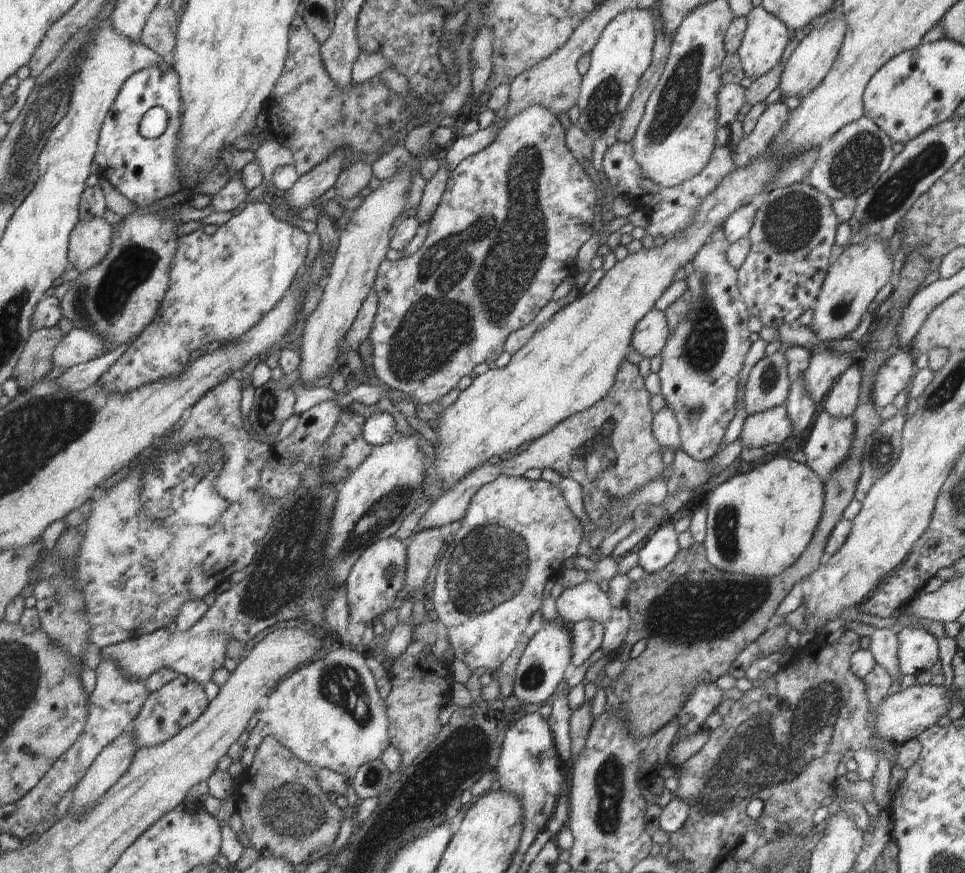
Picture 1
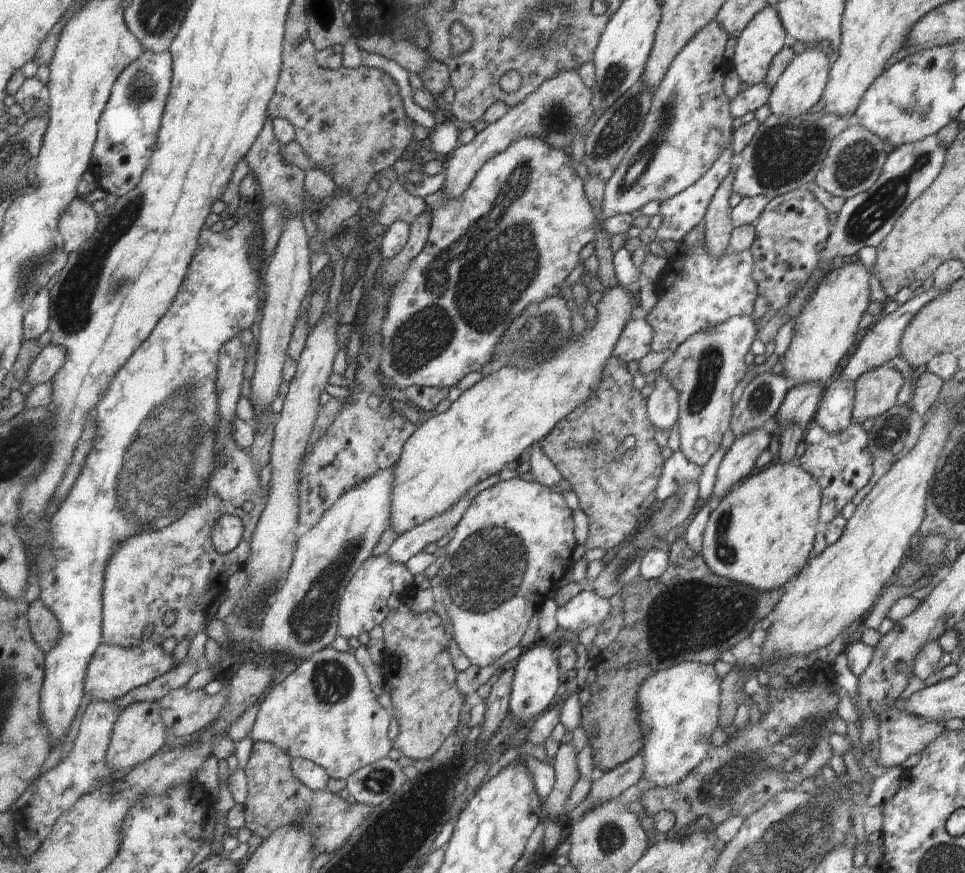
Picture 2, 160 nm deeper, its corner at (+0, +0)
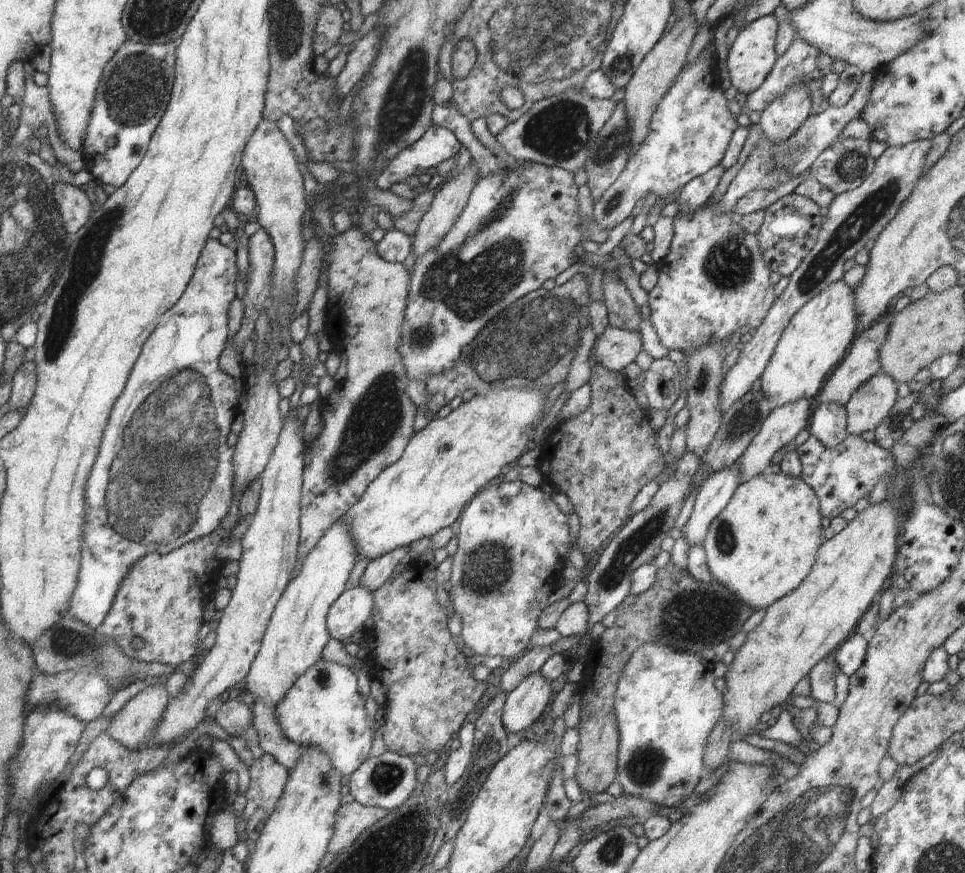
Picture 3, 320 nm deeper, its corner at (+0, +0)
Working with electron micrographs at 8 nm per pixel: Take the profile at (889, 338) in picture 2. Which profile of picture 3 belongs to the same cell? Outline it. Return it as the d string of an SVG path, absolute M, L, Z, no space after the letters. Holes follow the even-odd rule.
M889 314L886 315L882 320L874 322L872 326L868 327L865 331L862 331L852 341L848 354L844 357L842 362L838 364L838 368L834 370L834 373L826 384L822 386L819 393L813 400L813 409L822 403L836 403L843 407L849 401L849 398L854 394L854 391L861 385L864 384L869 378L880 373L881 364L879 361L879 348L887 337L887 328L890 319Z

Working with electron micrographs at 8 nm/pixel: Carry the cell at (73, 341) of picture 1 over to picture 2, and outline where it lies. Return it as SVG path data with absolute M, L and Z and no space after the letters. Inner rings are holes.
M56 345L44 347L32 362L25 376L26 384L41 385L51 380L65 361L65 351Z

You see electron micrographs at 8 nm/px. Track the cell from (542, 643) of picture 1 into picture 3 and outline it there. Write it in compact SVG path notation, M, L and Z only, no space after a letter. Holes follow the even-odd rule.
M539 672L524 677L507 694L502 722L508 734L530 728L548 708L552 696L551 685Z

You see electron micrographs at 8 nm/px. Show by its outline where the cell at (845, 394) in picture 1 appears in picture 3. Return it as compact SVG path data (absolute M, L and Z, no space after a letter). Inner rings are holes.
M836 403L818 404L812 409L807 429L822 445L837 447L849 434L845 406Z

